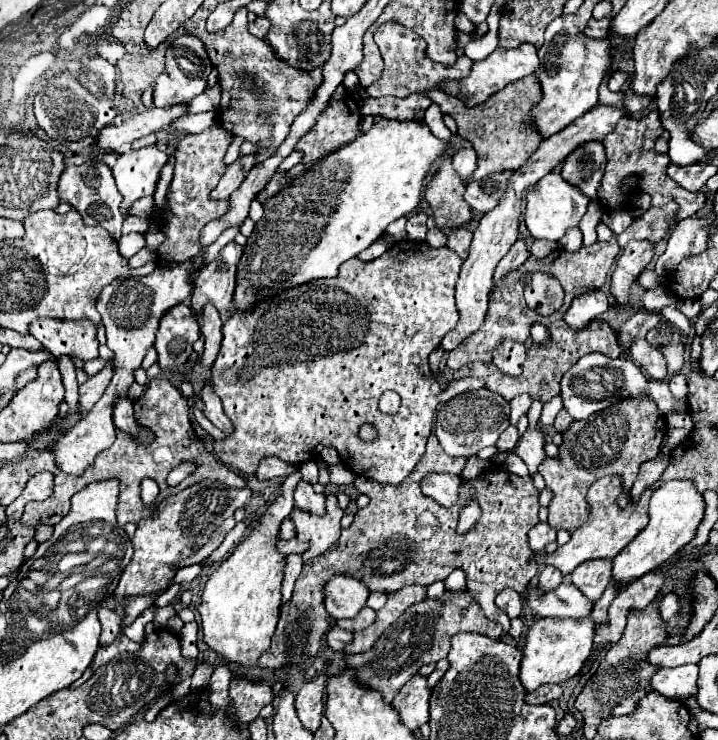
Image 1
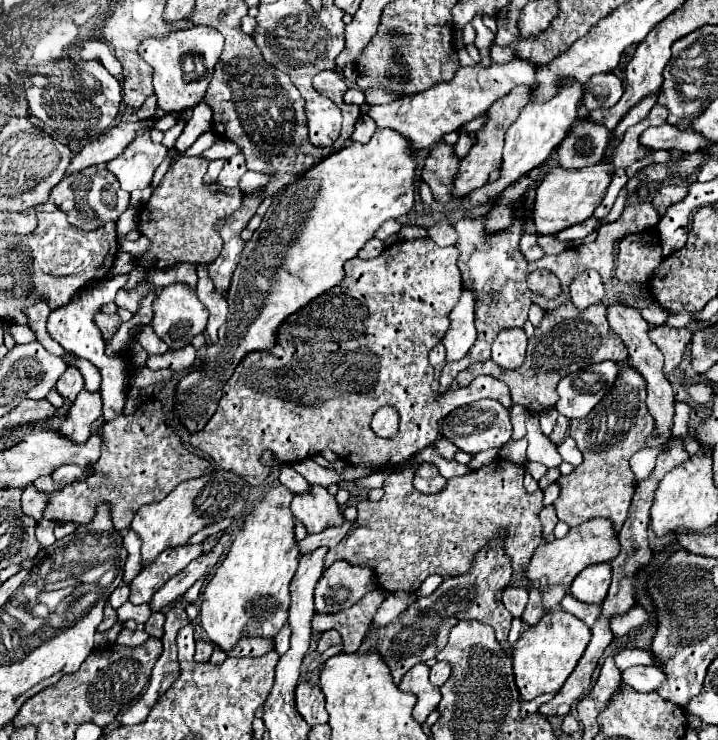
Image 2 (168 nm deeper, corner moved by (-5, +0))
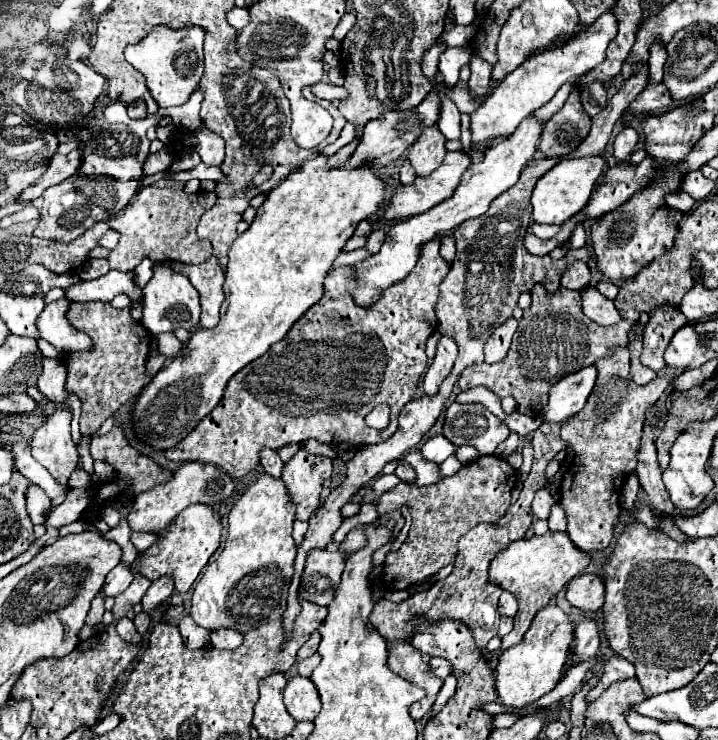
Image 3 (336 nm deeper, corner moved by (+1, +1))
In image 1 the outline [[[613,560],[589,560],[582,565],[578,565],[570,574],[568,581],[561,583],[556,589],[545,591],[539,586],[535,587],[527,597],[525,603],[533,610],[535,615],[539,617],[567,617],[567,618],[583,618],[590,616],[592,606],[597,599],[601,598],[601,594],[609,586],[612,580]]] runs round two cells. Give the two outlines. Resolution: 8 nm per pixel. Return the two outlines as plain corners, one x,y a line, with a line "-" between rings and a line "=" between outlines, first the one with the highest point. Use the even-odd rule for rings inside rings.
611,559
585,561
572,571
568,580
591,602
596,602
612,580
612,566
=
566,581
561,583
556,589
545,591
539,586
535,587
527,597
525,603
539,617
567,617
583,618
592,613
591,602
587,596
577,590
575,585

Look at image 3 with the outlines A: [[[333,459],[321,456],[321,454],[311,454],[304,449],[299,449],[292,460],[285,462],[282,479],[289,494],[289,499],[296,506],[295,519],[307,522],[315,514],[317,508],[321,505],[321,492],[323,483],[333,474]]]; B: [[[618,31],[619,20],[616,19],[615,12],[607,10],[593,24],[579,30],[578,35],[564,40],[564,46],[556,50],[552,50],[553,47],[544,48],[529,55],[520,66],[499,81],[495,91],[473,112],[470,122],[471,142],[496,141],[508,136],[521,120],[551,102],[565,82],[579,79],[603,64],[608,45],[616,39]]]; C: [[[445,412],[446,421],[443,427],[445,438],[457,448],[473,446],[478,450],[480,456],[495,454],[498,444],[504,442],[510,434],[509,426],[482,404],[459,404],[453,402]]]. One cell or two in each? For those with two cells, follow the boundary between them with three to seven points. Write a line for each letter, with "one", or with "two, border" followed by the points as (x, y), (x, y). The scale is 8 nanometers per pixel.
A: one
B: one
C: one

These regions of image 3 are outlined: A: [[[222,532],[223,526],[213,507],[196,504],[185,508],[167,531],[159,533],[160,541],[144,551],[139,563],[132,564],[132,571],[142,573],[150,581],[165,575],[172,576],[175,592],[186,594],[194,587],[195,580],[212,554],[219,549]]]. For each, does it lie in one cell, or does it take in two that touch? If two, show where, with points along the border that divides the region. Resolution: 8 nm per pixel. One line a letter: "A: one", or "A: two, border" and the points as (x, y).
A: one

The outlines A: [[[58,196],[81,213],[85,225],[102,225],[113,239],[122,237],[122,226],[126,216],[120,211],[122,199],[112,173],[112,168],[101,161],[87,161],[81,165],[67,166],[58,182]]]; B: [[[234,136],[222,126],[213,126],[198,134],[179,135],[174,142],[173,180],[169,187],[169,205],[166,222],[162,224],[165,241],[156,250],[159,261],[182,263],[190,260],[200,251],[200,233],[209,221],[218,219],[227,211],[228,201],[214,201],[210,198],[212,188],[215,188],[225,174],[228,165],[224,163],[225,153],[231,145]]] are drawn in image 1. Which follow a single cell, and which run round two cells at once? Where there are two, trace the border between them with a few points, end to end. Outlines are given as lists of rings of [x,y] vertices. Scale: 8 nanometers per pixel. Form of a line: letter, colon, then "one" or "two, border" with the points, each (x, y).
A: one
B: one

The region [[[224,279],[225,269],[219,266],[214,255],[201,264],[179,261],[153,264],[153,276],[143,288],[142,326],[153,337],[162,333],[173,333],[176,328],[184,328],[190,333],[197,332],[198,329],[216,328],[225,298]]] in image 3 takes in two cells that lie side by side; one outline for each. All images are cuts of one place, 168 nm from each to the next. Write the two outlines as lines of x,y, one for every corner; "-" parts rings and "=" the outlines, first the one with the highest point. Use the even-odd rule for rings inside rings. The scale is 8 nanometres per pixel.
213,255
201,264
172,261
171,270
186,276
198,291
201,304
199,329
216,328
225,298
223,291
225,269
219,266
217,258
=
171,263
153,264
153,276
143,288
143,294
143,317
140,322
153,337
173,333
176,328
184,328
190,333
199,329
201,304
198,291
186,276
171,270

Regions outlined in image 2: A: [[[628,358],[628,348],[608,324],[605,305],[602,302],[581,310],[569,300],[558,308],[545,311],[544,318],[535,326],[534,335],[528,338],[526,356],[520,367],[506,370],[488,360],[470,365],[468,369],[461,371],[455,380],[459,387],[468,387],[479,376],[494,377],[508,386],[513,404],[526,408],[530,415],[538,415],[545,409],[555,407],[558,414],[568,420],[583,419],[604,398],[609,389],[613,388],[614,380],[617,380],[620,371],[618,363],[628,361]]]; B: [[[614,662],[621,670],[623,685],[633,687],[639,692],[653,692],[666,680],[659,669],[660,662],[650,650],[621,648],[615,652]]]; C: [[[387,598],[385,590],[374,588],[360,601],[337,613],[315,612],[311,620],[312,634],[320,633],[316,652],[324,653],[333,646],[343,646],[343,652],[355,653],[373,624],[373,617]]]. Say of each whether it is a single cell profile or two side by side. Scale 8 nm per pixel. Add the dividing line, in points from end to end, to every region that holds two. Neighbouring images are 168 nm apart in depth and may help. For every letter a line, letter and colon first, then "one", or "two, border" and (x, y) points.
A: two, border (617, 364), (613, 360), (602, 360), (570, 372), (556, 385), (555, 406)
B: two, border (658, 666), (639, 664), (621, 670)
C: two, border (320, 634), (328, 629), (334, 629), (341, 637), (342, 644)

